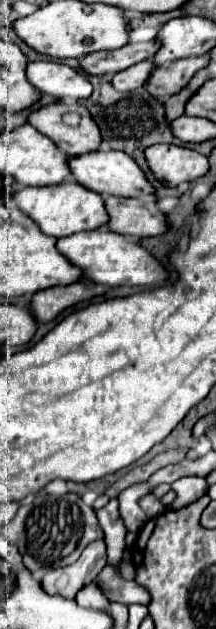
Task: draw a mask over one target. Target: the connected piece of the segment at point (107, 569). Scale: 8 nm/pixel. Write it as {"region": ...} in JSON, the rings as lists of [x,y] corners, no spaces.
{"region":[[[107,563],[97,575],[95,585],[105,593],[109,601],[119,601],[125,605],[131,605],[131,603],[147,605],[149,603],[149,593],[141,585],[137,585],[135,581],[125,581],[121,577],[119,563],[117,565]]]}

